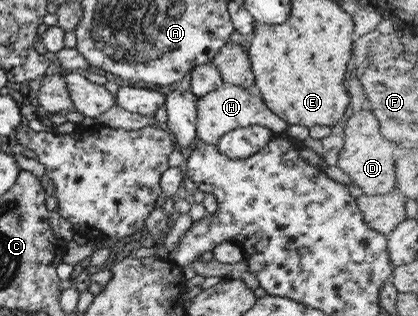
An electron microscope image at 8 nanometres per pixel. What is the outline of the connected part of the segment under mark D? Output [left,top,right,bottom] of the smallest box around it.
[335,107,398,195]

